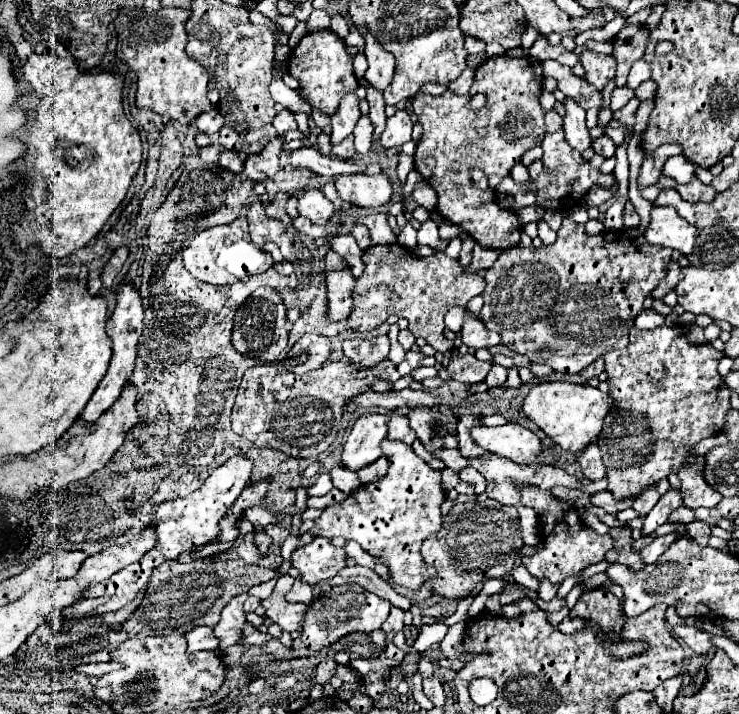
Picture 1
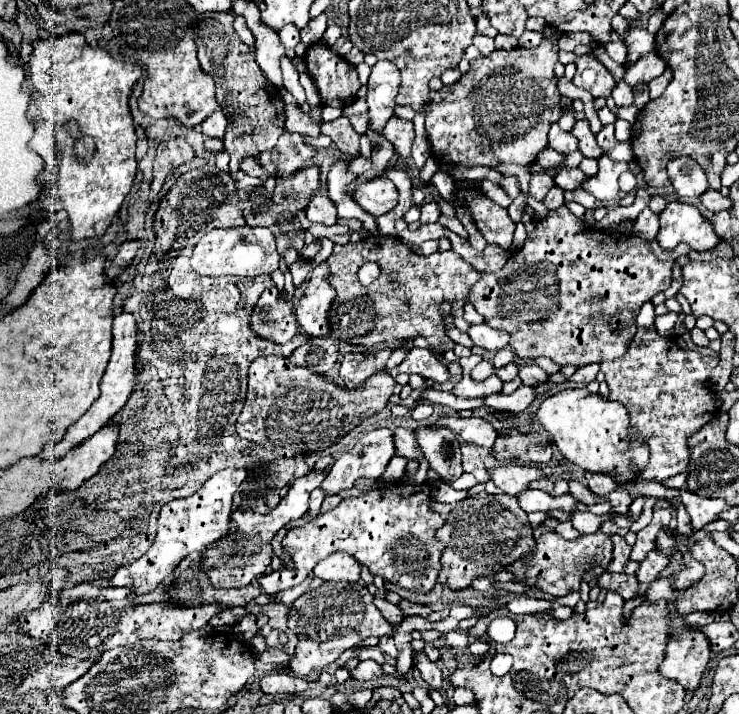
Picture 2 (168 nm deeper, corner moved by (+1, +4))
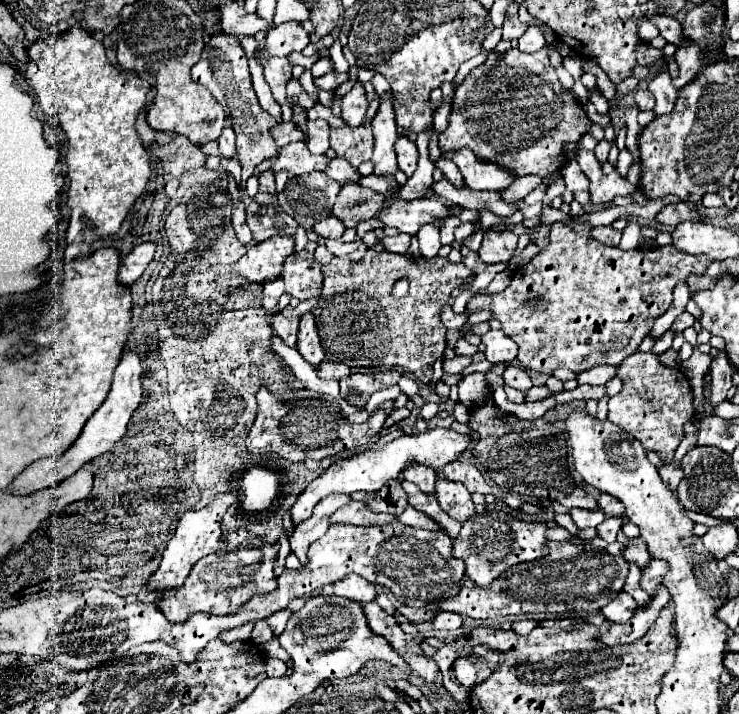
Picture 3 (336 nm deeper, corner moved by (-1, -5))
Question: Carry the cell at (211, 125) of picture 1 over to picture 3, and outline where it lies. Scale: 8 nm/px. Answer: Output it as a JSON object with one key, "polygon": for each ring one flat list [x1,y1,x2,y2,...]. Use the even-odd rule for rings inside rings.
{"polygon":[[226,126,218,138,218,146,222,150,222,156,224,158,232,158,236,154,236,136,234,136,234,130,230,126]]}

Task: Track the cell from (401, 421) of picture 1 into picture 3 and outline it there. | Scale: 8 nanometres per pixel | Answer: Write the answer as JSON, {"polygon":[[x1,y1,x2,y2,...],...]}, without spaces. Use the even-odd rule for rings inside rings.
{"polygon":[[410,464,408,470,404,470,404,478,408,482,414,482,426,494,434,494,436,490,436,470,432,470,430,466]]}

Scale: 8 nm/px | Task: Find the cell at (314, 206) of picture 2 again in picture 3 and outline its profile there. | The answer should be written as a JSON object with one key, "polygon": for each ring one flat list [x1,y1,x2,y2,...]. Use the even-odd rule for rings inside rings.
{"polygon":[[328,216,314,224,314,232,322,238,340,238,344,234,344,230,346,228,342,226,342,222,336,216]]}

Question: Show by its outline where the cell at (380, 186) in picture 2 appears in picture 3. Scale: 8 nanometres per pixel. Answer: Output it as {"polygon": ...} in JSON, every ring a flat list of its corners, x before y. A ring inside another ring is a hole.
{"polygon":[[424,198,412,202,394,202,394,206,382,210,380,220,384,222,384,226,394,226,404,234,416,236,424,224,440,226,440,220,444,220,450,214,452,214,450,202,440,206,440,202,428,202]]}

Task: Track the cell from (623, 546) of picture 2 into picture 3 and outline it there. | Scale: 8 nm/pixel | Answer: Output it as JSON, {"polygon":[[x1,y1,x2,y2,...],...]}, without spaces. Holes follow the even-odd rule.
{"polygon":[[630,564,630,574,628,574,628,580,626,580,624,590,636,600,638,606,646,606,648,604,648,594,640,586,640,574,642,572,638,570,638,566,636,564]]}

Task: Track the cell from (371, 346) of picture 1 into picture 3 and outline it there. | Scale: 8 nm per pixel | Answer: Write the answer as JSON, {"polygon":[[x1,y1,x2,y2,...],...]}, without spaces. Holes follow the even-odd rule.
{"polygon":[[386,370,386,372,378,372,378,374,352,374,344,380,340,380,340,394,352,406,364,408,368,398,374,392,398,384,400,378,402,378,402,374,396,370]]}

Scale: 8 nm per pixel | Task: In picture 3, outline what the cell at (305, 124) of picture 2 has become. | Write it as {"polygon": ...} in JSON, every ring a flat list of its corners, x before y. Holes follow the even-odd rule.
{"polygon":[[308,120,308,148,312,154,326,154,330,148,330,126,326,120]]}

